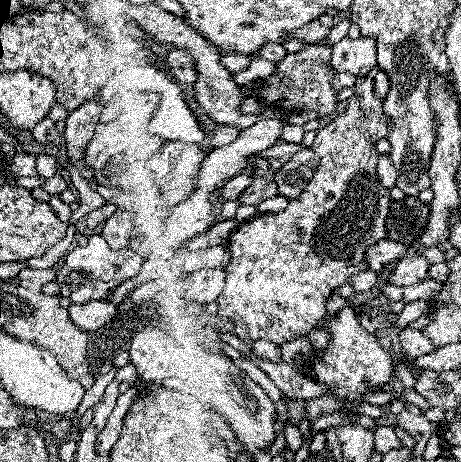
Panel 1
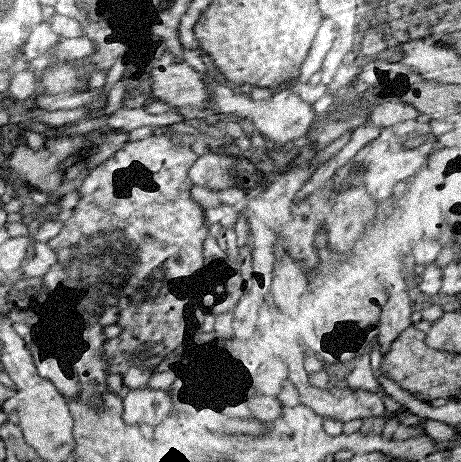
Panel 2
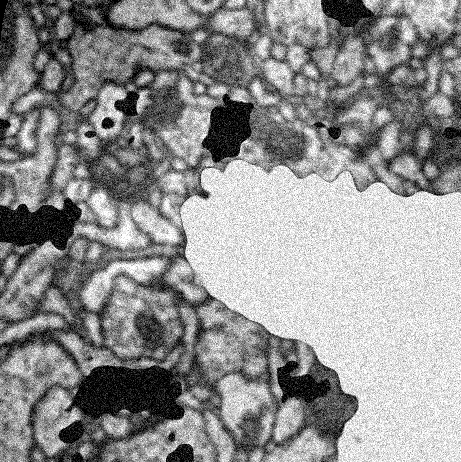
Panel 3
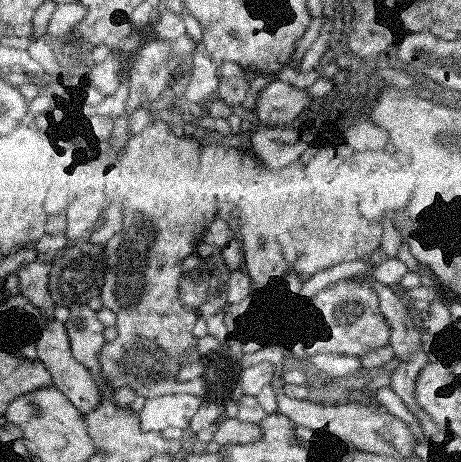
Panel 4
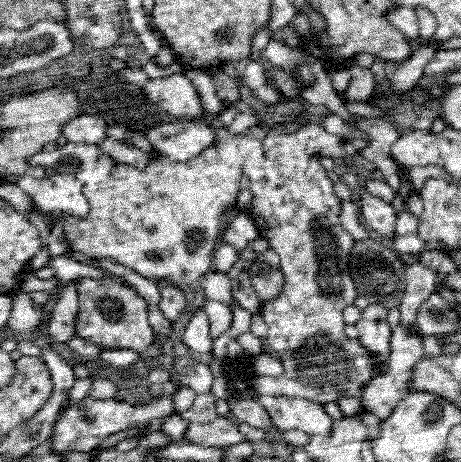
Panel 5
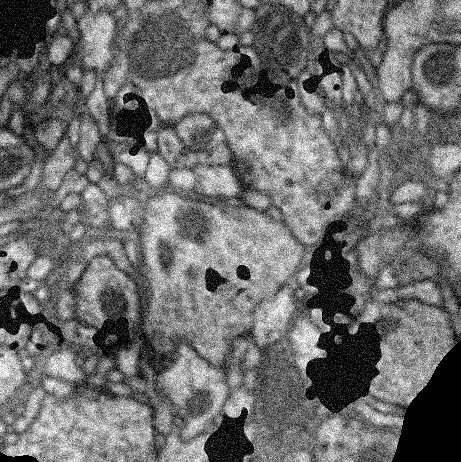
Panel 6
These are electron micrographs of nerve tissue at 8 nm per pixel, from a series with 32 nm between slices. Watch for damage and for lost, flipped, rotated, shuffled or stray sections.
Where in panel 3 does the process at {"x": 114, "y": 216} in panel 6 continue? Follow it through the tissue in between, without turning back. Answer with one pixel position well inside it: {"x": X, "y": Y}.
{"x": 150, "y": 222}

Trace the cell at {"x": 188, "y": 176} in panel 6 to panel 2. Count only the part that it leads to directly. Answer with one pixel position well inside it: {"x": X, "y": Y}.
{"x": 241, "y": 231}

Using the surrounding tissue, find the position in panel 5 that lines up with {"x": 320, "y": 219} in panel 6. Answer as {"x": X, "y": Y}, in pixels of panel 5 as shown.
{"x": 292, "y": 144}

